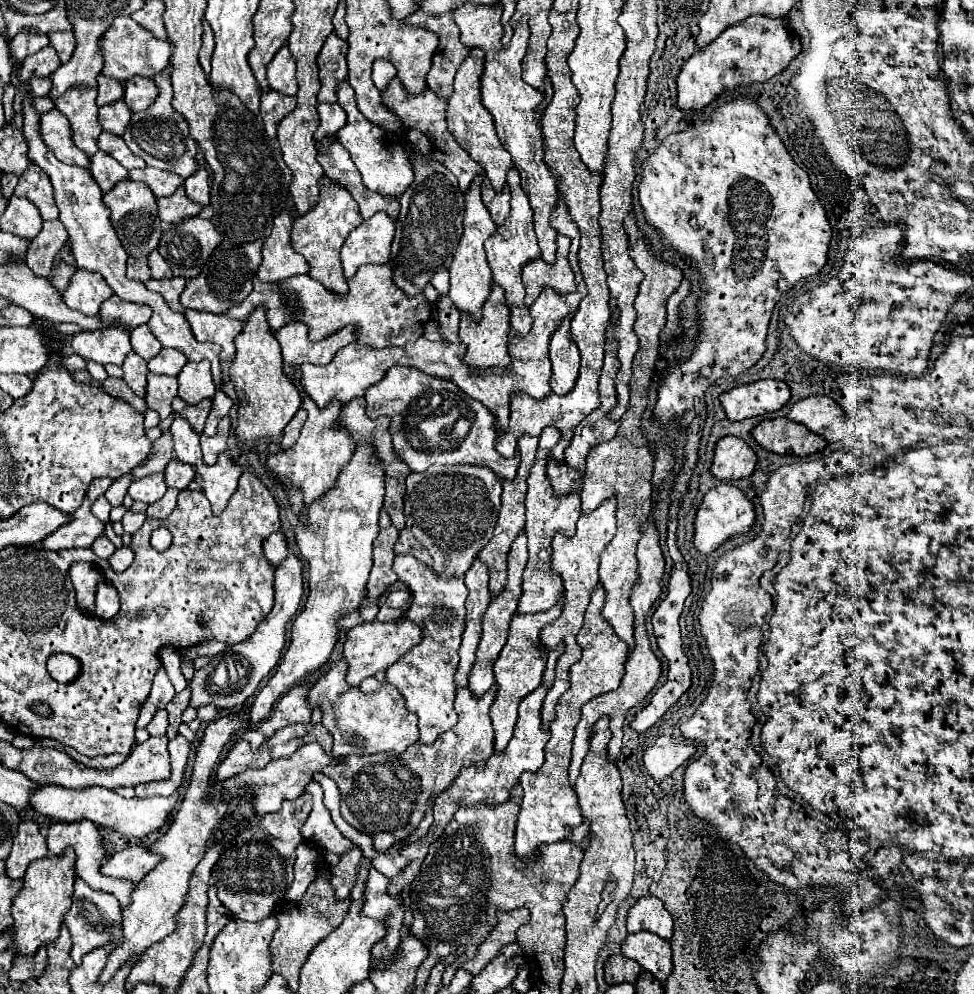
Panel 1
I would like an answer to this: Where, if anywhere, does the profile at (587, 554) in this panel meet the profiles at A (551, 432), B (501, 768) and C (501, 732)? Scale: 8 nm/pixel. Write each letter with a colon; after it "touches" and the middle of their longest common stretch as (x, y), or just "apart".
A: touches (551, 551)
B: touches (552, 682)
C: touches (549, 623)

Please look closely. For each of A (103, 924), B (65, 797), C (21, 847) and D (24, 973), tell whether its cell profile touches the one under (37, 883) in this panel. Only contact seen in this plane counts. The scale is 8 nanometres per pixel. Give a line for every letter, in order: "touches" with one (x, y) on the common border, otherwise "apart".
A: touches (71, 899)
B: apart
C: touches (31, 863)
D: touches (30, 954)

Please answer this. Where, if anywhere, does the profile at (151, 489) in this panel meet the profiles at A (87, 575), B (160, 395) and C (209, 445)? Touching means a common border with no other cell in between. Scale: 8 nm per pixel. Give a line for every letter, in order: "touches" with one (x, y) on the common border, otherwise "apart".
A: apart
B: apart
C: apart

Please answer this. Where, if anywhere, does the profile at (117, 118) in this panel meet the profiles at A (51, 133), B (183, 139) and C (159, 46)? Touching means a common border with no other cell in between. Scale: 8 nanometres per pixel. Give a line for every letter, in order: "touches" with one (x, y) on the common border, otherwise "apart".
A: apart
B: touches (126, 124)
C: apart

